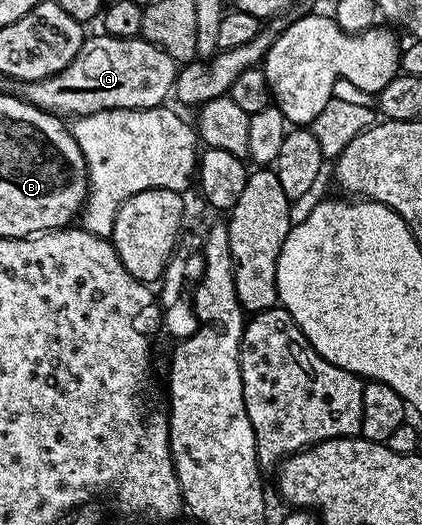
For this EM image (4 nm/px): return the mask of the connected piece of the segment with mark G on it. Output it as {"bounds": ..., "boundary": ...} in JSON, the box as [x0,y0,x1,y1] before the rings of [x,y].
{"bounds":[20,36,176,119],"boundary":[[[87,36],[83,40],[80,51],[64,71],[60,71],[51,77],[45,77],[39,81],[23,81],[20,85],[20,96],[29,105],[35,105],[37,109],[44,109],[55,115],[65,115],[70,119],[87,117],[96,111],[108,111],[109,109],[156,109],[163,104],[167,96],[171,96],[174,79],[176,76],[176,63],[160,47],[143,41],[141,37],[98,37]]]}

